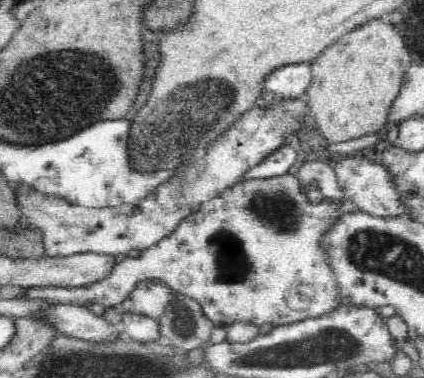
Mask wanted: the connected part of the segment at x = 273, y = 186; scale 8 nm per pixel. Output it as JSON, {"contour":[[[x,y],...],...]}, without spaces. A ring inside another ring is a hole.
{"contour":[[[292,173],[242,180],[234,187],[228,187],[220,197],[203,203],[199,212],[183,221],[170,237],[162,239],[158,245],[142,251],[138,257],[126,257],[118,262],[106,279],[82,288],[25,288],[20,293],[20,299],[40,300],[50,306],[82,306],[92,303],[104,309],[120,308],[136,290],[140,281],[161,279],[166,281],[170,289],[198,301],[206,317],[215,326],[227,327],[237,322],[252,323],[258,328],[264,324],[272,327],[288,326],[296,321],[333,314],[343,305],[342,289],[323,240],[331,227],[342,217],[340,200],[324,196],[318,203],[310,203],[306,194],[300,184],[300,178]],[[288,297],[300,299],[302,303],[312,301],[312,305],[306,311],[296,311],[288,305]]]}

